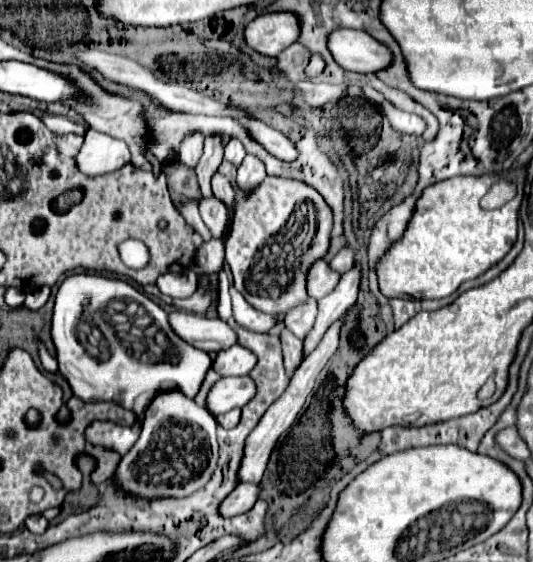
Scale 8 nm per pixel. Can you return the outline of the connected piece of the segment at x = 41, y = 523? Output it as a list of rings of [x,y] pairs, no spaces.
[[[29,516],[25,520],[25,528],[33,534],[43,534],[47,530],[47,526],[49,526],[49,522],[43,516]]]

